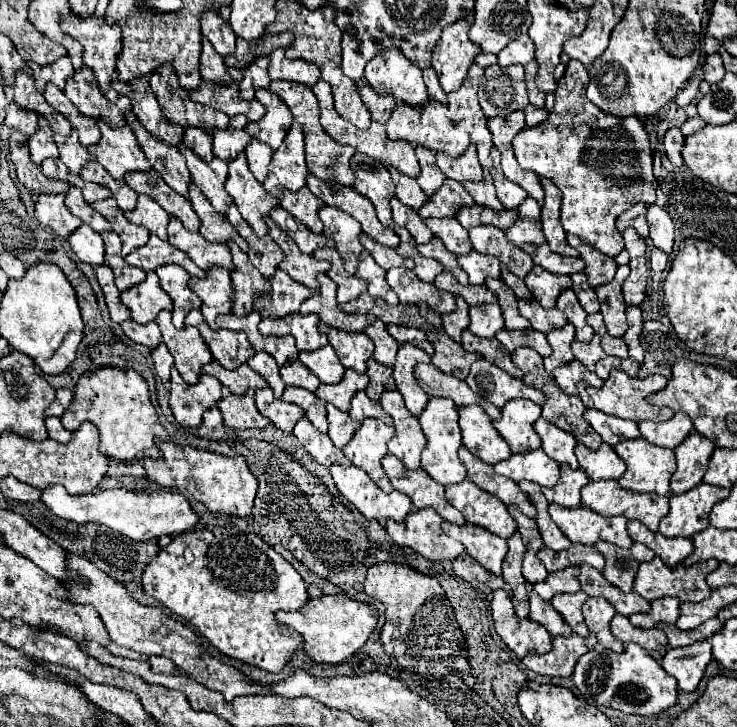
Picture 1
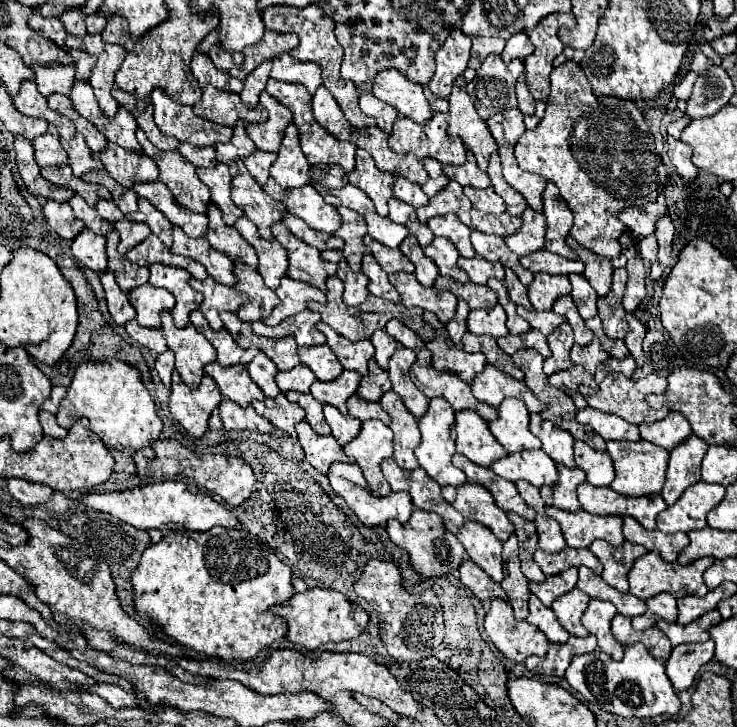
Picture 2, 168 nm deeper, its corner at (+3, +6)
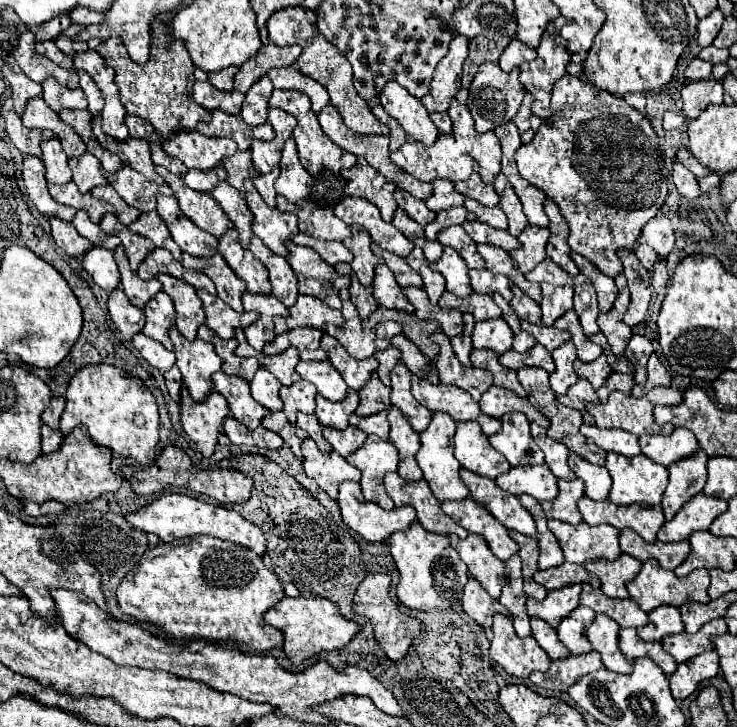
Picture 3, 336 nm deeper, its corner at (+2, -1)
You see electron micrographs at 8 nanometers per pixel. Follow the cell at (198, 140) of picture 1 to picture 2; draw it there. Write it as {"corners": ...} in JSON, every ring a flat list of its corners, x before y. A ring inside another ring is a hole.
{"corners":[[180,144,178,152,182,154,182,158,186,158,186,162,192,162,198,168,206,168,206,166,214,166,216,164,216,154,214,148,192,148,190,144]]}

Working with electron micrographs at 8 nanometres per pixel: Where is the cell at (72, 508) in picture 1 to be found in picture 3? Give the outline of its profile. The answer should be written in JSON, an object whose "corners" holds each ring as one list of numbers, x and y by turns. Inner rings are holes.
{"corners":[[177,493,163,495,157,501,145,505,133,513,127,513,125,519,127,519,127,523,137,527,139,531,153,533,153,535,161,537,163,543,171,543,173,539,181,539,181,537,207,535,207,537,219,537,219,539,227,539,227,541,245,545,259,555,263,555,263,551,265,551,263,531,259,531,253,523,243,519,237,511,229,511,225,507,211,505,211,503,205,503,205,501,189,497,189,495,177,495]]}

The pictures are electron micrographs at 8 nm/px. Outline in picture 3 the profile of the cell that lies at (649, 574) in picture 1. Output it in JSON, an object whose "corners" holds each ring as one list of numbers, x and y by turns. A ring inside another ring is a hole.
{"corners":[[649,559,643,563,639,575,627,583,627,591,629,597,643,609,643,611,653,611,659,605,675,605,681,607,683,603,689,601,699,601,699,603,709,603,709,595,707,595,707,587,709,587,709,569,697,569,693,573,689,573,687,577,677,577,673,571,665,571,655,559]]}

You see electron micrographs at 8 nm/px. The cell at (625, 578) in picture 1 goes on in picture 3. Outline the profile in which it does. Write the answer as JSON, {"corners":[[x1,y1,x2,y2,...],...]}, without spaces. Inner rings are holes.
{"corners":[[621,553,615,561,609,559,593,559,589,563,585,563,585,569,593,575,599,577,601,581,601,591,607,597,617,597,617,599,627,599,627,587,625,583,631,581,639,569,641,569,641,561]]}

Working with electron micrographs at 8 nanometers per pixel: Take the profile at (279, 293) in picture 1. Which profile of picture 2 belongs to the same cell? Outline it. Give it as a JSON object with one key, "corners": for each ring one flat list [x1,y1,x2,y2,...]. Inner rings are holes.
{"corners":[[284,278,280,288,276,290,278,298,282,300,280,306,276,306,272,310,272,314,268,316,268,320,264,320,264,324,268,326,276,326,280,324,282,320,302,312,308,308,310,302,326,302,326,294,310,284,304,284,304,282,298,282,298,280,292,280,292,278]]}

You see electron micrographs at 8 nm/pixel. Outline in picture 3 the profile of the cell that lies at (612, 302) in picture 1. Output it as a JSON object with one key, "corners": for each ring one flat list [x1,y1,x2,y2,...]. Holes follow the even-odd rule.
{"corners":[[625,287,619,291,613,309,607,313,601,313,597,319,599,329,607,337,609,347,615,355,623,355,623,351,631,339,631,329,623,323,623,315,625,315,627,307,629,307,629,289]]}

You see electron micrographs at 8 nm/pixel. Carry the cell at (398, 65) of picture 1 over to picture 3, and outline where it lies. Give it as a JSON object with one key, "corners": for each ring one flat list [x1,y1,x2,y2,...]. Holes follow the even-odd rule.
{"corners":[[391,81,383,87,379,99,381,99,383,109,401,123,401,127,405,129,409,139,421,141,425,145,435,143,439,131,437,131,435,123,431,121,429,111,405,87]]}

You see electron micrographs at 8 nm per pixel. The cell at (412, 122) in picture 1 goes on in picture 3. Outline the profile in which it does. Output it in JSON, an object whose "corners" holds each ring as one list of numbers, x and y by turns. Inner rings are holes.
{"corners":[[441,133,431,147,425,147,421,143,405,143,403,147,399,147,397,151,391,153,391,161,395,165,399,165,403,171,407,171,409,175,417,177,419,181,427,181,427,183,431,183,435,179,449,179,453,183,465,181,473,173,473,163,475,163,467,153,463,153,455,145,453,135,445,135,445,133]]}

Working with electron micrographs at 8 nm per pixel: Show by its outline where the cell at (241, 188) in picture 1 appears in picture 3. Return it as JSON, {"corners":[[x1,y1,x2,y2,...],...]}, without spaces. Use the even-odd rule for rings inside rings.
{"corners":[[250,179,244,180,247,191,245,201,249,211,253,213,253,233,263,239,263,243,277,255,287,255,287,247,283,241,293,239,299,229,297,229,297,217,293,213,279,211,277,207,269,207,261,195,257,193]]}

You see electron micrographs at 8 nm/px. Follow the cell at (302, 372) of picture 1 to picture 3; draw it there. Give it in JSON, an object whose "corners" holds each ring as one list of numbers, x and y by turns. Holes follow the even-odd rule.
{"corners":[[303,379,293,383,293,387,281,387,279,397,283,399,283,413,291,423,295,423,295,413,313,413,315,411,315,395,317,389]]}

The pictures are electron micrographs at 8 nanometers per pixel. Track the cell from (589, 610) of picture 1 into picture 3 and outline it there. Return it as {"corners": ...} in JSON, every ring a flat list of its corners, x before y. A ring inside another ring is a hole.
{"corners":[[599,613,599,615,595,615,593,623,589,625,587,639,593,645,593,649,601,655,603,665,609,671,631,673,633,671,631,661,627,661,627,657,617,647,617,633,619,633,617,623,613,623,613,619,609,619,607,615]]}

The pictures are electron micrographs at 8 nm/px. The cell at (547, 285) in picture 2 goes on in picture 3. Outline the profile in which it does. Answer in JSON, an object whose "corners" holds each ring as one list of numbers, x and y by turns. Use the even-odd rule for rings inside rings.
{"corners":[[541,283,543,299,541,299,541,311,543,311,543,325,553,325,555,319,559,319,565,311,573,309,573,287,557,287,549,283]]}

